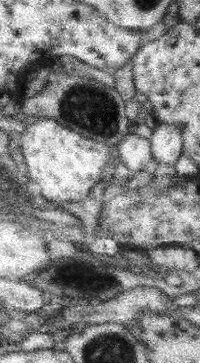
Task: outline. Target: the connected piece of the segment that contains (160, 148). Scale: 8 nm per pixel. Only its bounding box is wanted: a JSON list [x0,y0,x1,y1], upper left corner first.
[151,123,184,167]

